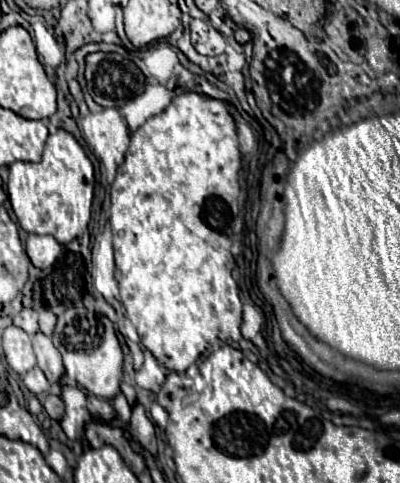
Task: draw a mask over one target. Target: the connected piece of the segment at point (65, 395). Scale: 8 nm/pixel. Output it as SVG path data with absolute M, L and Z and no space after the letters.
M64 387L62 389L62 401L66 405L64 419L60 421L66 437L70 441L82 439L86 423L92 419L86 409L86 395L78 387Z

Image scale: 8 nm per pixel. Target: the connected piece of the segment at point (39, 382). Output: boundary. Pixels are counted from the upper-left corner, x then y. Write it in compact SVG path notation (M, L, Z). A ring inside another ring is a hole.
M34 367L34 369L30 369L26 375L24 375L24 385L32 391L32 393L46 393L48 389L50 389L50 383L48 383L48 379L44 377L44 373L38 369L38 367Z

